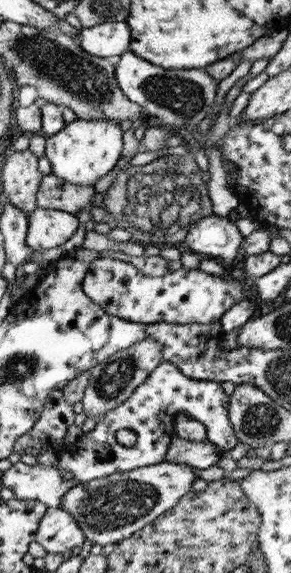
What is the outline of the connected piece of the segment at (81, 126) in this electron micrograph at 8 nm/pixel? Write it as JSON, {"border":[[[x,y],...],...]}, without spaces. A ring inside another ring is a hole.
{"border":[[[75,118],[63,130],[46,140],[45,156],[55,176],[77,186],[95,186],[105,174],[116,168],[123,150],[123,130],[115,120]]]}

